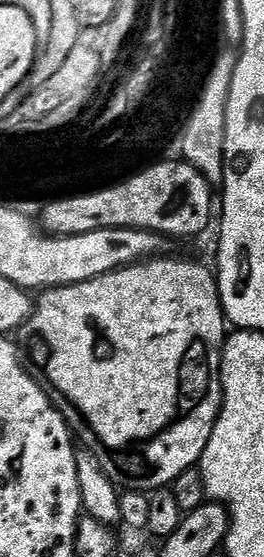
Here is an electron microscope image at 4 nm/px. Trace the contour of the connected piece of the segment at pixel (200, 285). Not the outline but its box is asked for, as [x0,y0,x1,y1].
[16,255,228,491]

